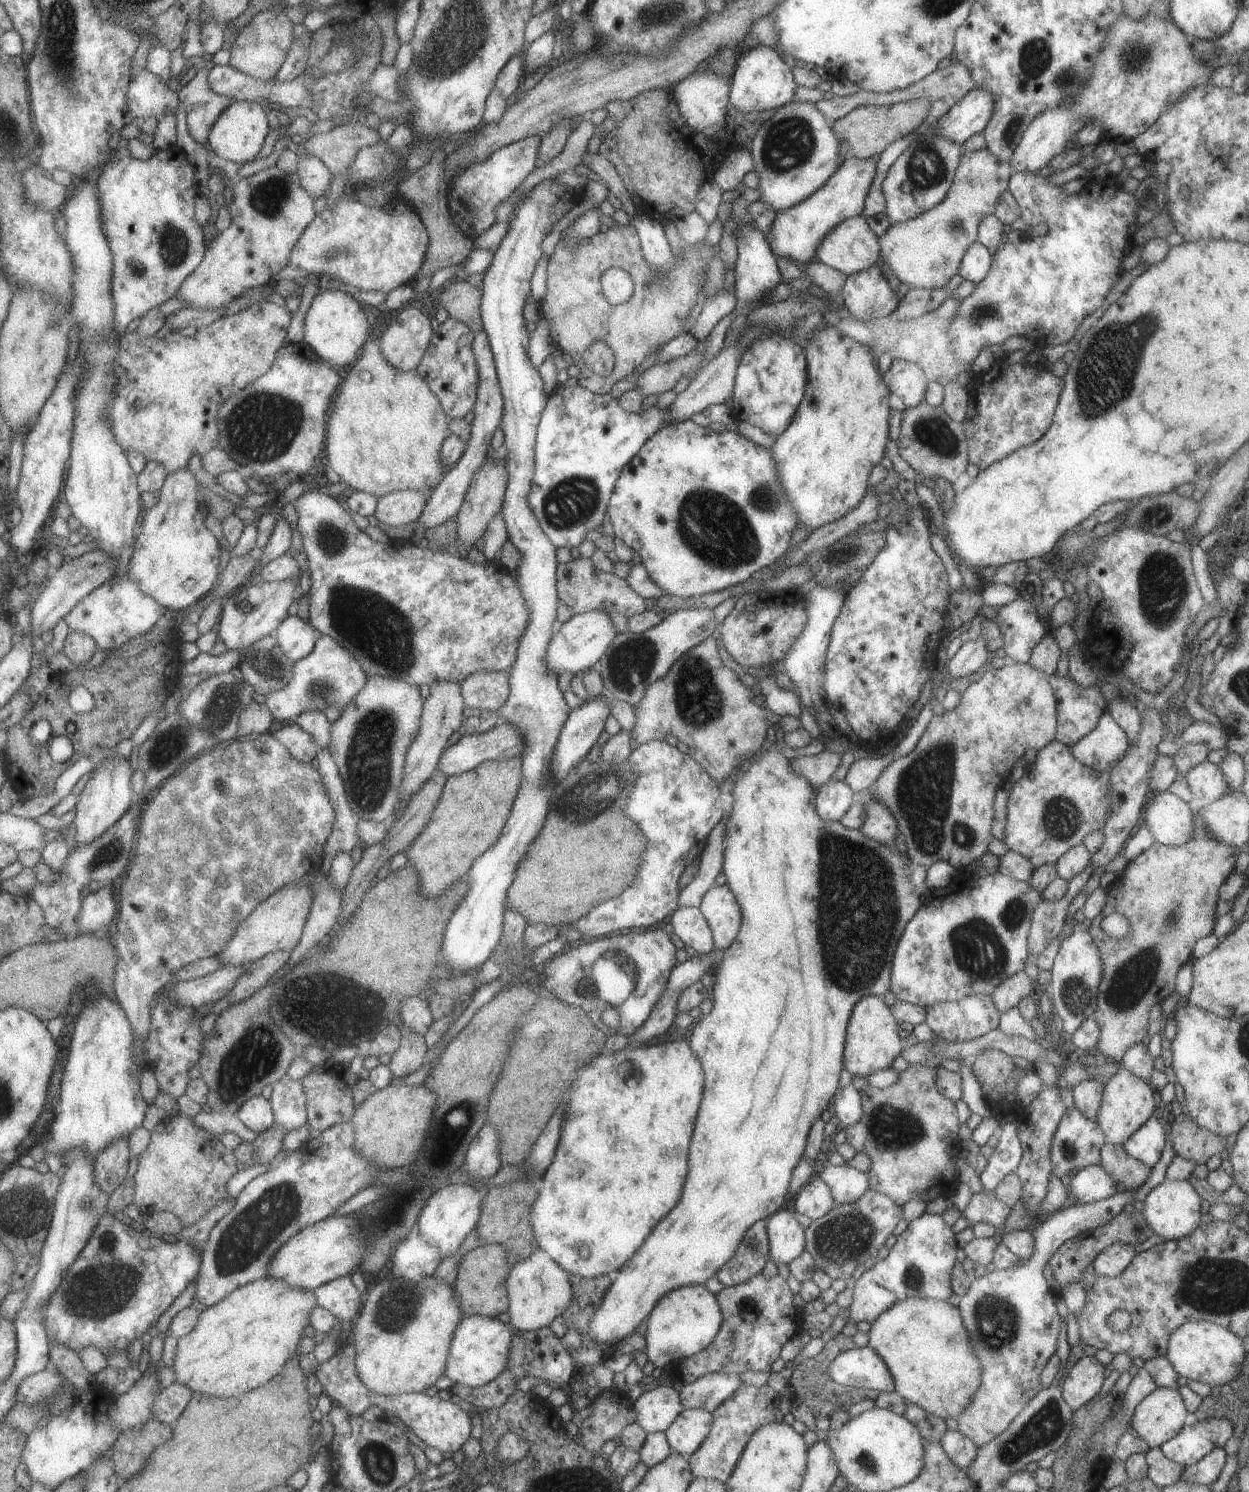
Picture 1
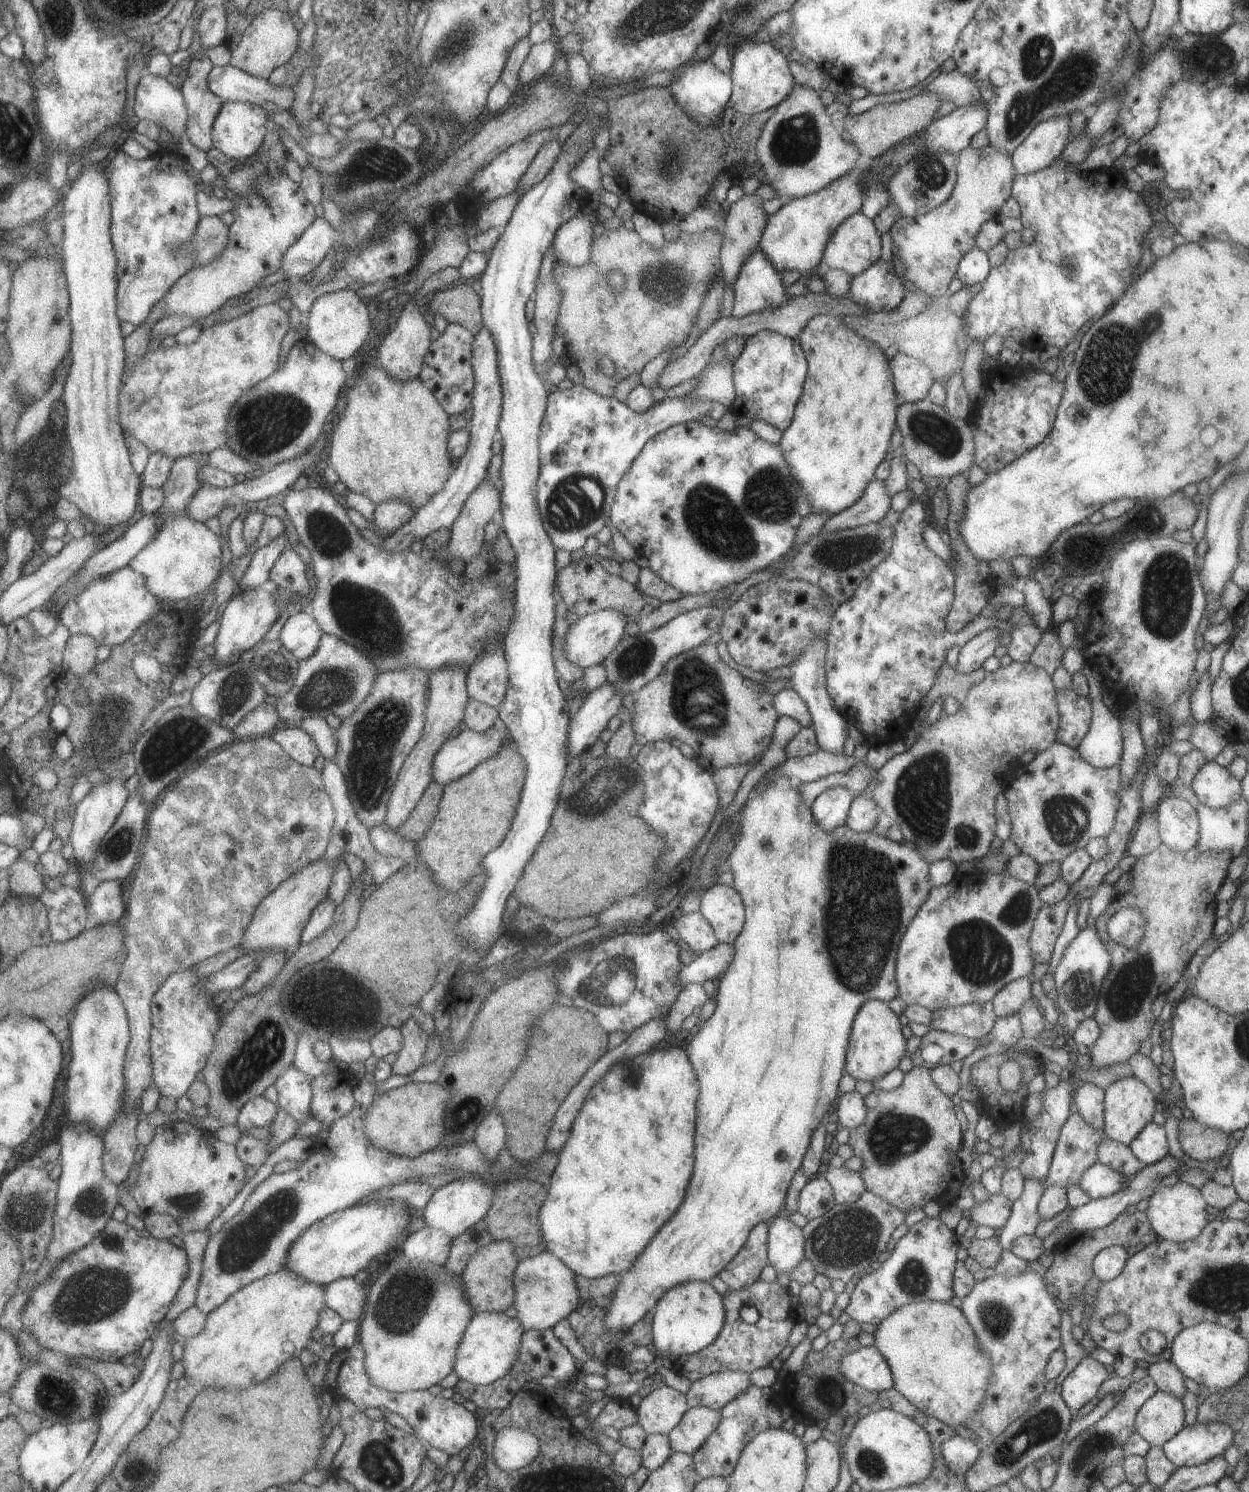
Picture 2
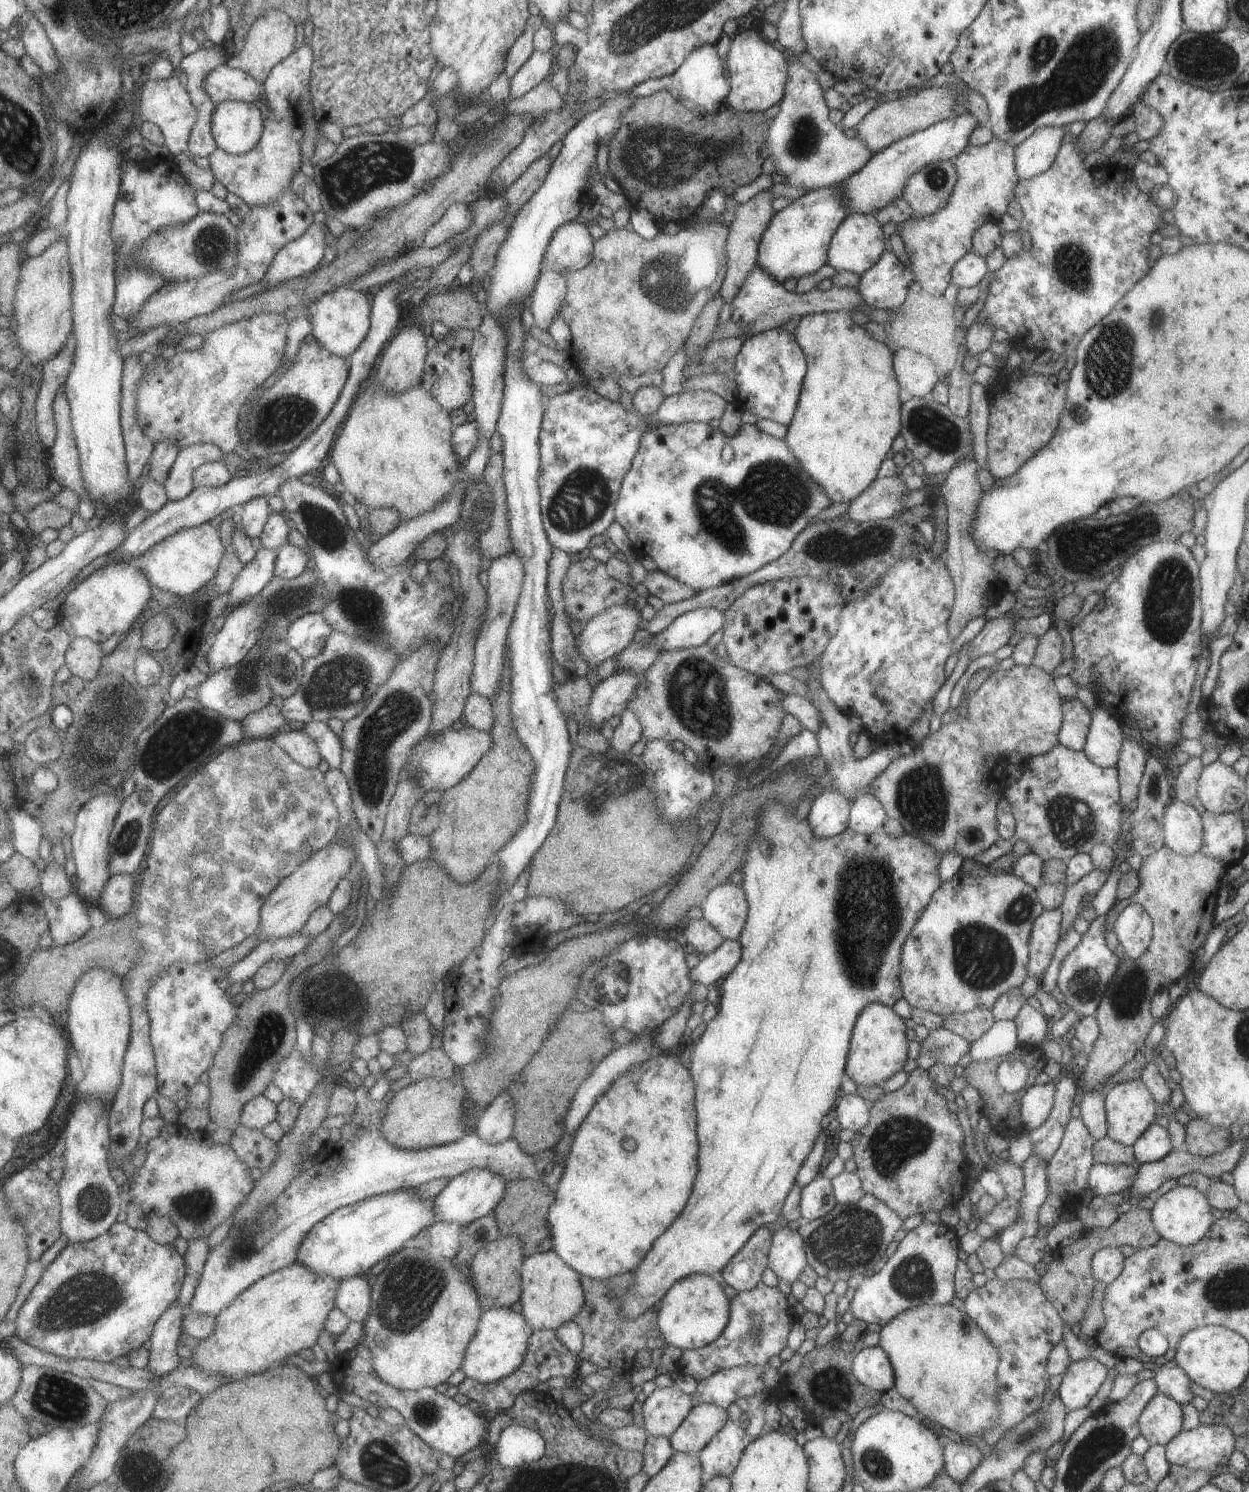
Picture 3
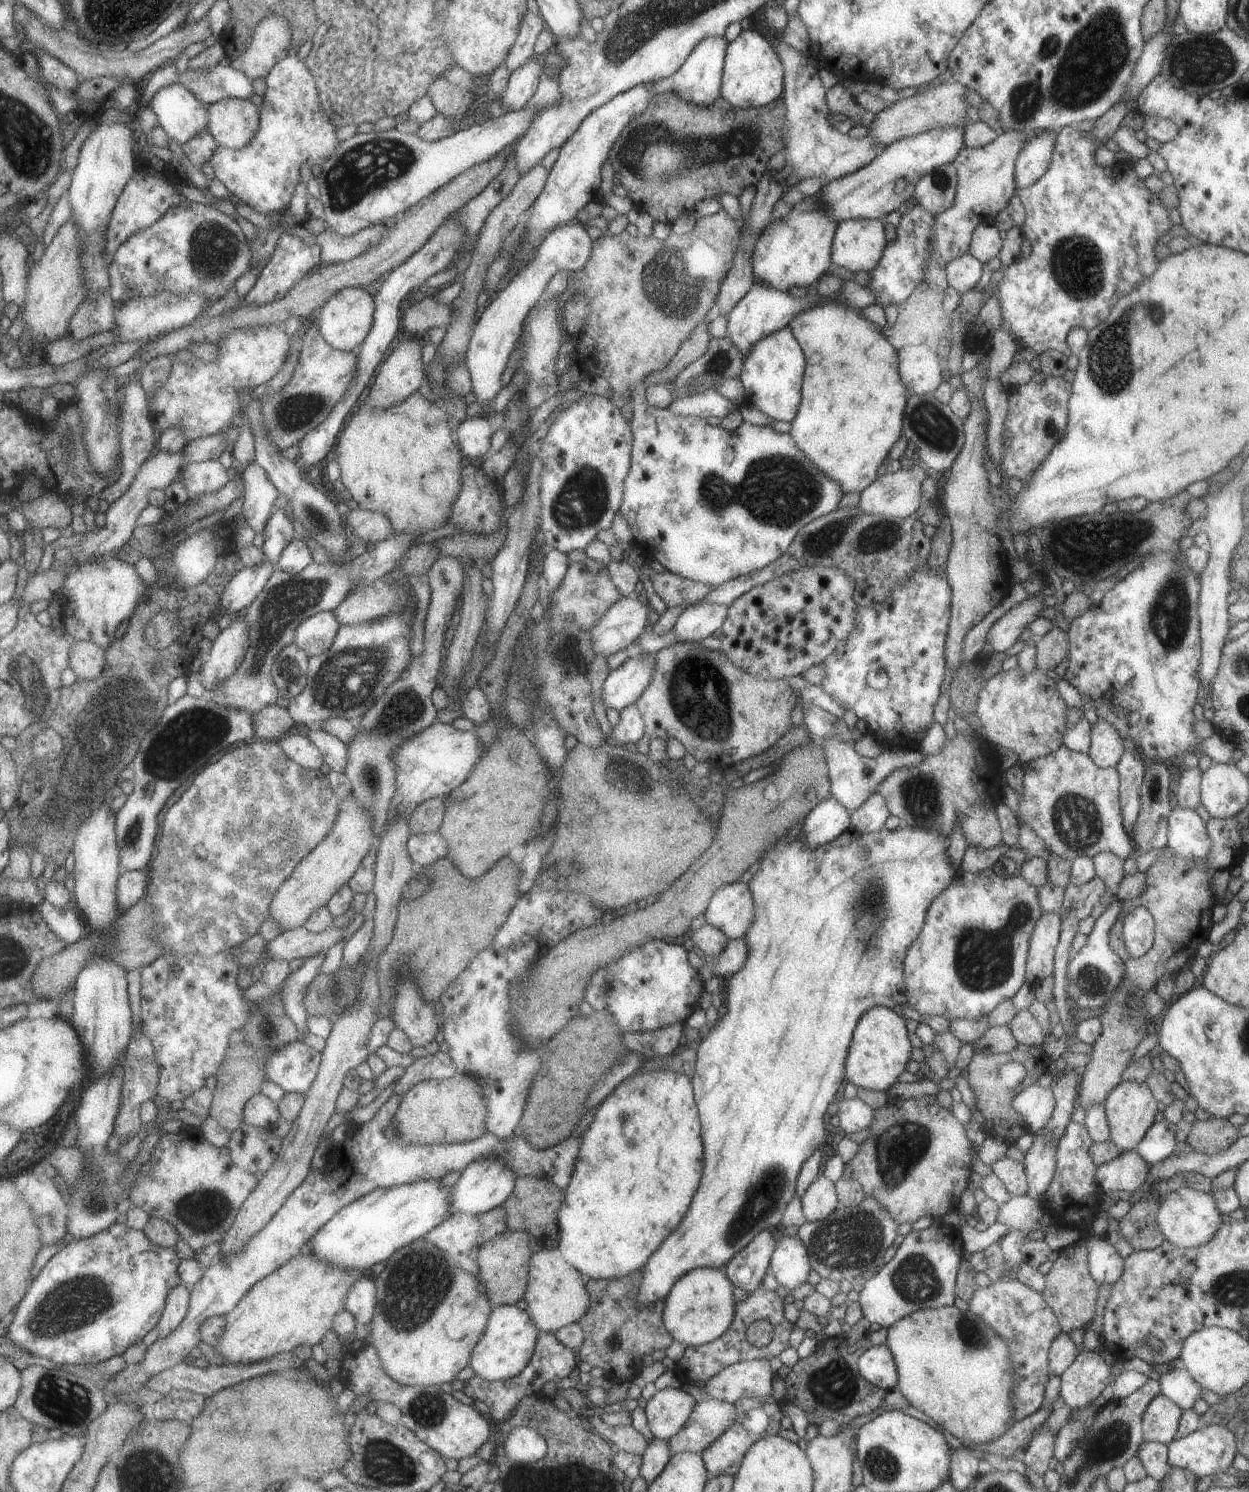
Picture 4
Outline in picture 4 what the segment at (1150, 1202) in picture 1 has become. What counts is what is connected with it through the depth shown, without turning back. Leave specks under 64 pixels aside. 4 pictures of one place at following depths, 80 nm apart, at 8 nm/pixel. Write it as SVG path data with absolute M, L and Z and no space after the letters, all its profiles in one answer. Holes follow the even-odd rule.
M1181 1187L1178 1190L1167 1193L1167 1197L1159 1202L1156 1221L1159 1230L1163 1233L1164 1240L1168 1240L1175 1246L1188 1249L1207 1244L1216 1230L1221 1226L1222 1213L1217 1210L1211 1191L1206 1193L1196 1191L1188 1187Z

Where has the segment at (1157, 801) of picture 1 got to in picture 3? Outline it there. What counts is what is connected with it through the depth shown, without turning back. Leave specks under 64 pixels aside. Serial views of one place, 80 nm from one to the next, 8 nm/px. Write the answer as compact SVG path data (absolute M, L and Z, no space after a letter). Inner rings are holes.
M1173 799L1162 820L1164 844L1175 854L1189 856L1203 844L1202 818L1191 804Z

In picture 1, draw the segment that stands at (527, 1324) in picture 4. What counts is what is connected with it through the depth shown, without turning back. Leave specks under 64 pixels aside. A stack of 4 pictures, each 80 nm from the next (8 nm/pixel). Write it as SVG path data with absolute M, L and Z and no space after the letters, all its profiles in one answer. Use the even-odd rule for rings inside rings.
M465 1316L455 1333L445 1376L454 1383L470 1387L482 1387L493 1381L507 1366L511 1354L511 1342L516 1334L516 1328L511 1323L500 1322L495 1317Z

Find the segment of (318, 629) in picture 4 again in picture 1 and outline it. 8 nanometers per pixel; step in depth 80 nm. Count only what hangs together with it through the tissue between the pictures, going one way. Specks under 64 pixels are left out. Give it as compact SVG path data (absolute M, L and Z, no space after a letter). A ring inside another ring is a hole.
M298 615L287 617L274 635L287 656L295 662L309 656L316 649L322 636L309 616L304 619Z

